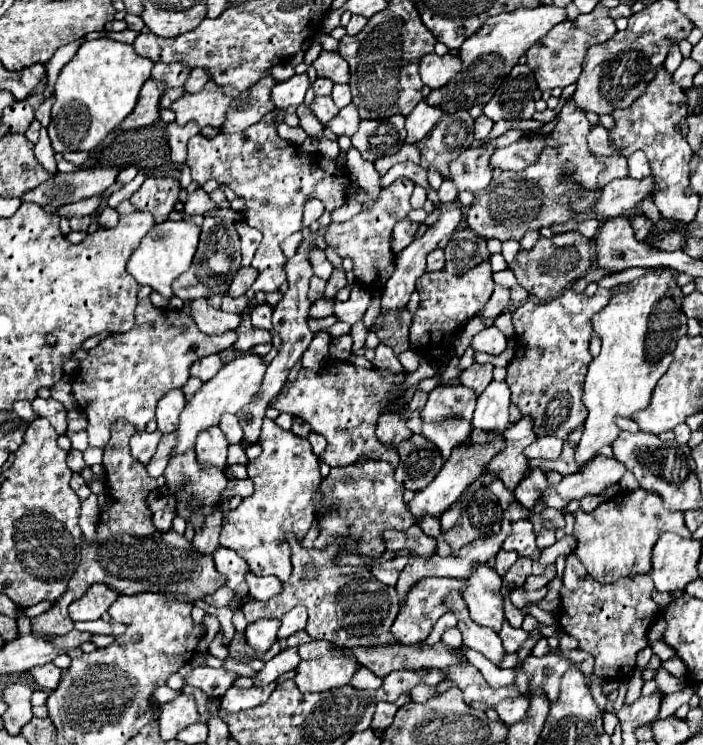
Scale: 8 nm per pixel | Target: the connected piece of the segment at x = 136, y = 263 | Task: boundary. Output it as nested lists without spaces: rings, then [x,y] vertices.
[[[161,222],[155,224],[145,238],[141,240],[139,248],[133,252],[133,256],[127,262],[127,272],[141,284],[141,286],[151,286],[155,292],[159,292],[165,298],[173,296],[171,284],[173,280],[187,272],[193,260],[193,254],[197,250],[197,242],[199,242],[199,232],[201,228],[193,222]]]

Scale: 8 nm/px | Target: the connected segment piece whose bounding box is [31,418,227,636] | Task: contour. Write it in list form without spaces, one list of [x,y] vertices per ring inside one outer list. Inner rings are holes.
[[[121,418],[111,428],[111,440],[103,448],[101,462],[107,474],[105,494],[111,504],[99,514],[95,542],[87,542],[83,538],[83,562],[79,562],[79,570],[75,570],[75,574],[71,576],[71,582],[67,584],[67,594],[63,594],[59,602],[53,602],[53,606],[45,614],[31,618],[33,632],[43,632],[49,636],[63,636],[71,632],[75,628],[75,622],[69,618],[67,606],[83,596],[87,586],[95,582],[103,582],[119,594],[181,592],[191,600],[201,600],[207,594],[219,590],[219,586],[227,584],[225,576],[215,570],[213,558],[207,554],[199,554],[183,534],[177,534],[175,530],[155,530],[151,522],[151,510],[147,506],[147,494],[157,488],[157,480],[147,474],[145,464],[131,458],[129,438],[135,432],[135,426],[123,422]]]

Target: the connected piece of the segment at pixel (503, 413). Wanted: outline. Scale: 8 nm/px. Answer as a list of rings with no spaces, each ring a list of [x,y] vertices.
[[[491,382],[483,394],[477,398],[477,408],[473,414],[473,428],[505,432],[509,420],[509,386],[507,382]]]

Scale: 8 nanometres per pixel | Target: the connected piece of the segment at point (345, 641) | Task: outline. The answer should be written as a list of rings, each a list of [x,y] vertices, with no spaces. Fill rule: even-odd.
[[[293,534],[287,536],[287,542],[293,550],[293,580],[287,580],[283,584],[283,592],[277,594],[277,598],[271,598],[267,602],[247,602],[243,606],[247,622],[255,622],[259,618],[281,618],[291,608],[305,606],[309,612],[305,630],[313,640],[327,640],[345,648],[399,644],[389,632],[399,612],[399,596],[395,588],[379,582],[369,572],[369,568],[335,564],[335,546],[329,546],[327,550],[305,550]]]

